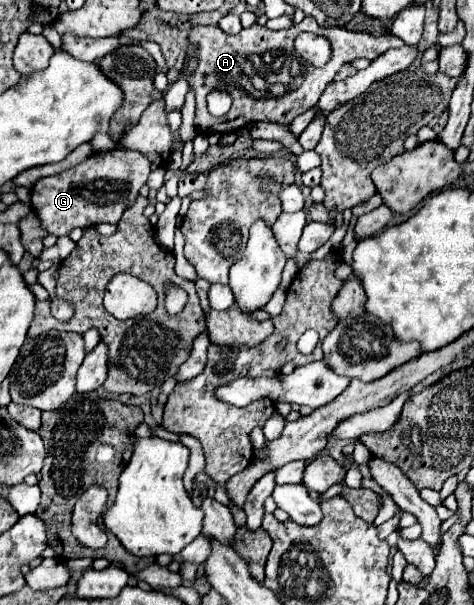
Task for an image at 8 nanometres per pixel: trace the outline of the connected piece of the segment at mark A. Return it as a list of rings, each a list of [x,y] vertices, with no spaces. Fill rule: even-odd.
[[[305,16],[303,22],[293,24],[287,30],[273,32],[267,26],[253,24],[251,28],[241,30],[237,36],[225,34],[219,26],[195,26],[189,34],[189,48],[193,46],[199,46],[199,66],[189,78],[189,84],[195,88],[195,98],[197,98],[195,126],[203,134],[207,132],[229,134],[253,122],[277,122],[277,124],[293,122],[299,114],[317,104],[325,86],[333,80],[333,76],[339,72],[343,64],[353,62],[357,58],[373,60],[389,48],[401,48],[403,40],[399,40],[393,34],[373,36],[367,32],[353,32],[347,28],[319,28],[315,18]],[[299,32],[319,32],[331,40],[333,56],[323,68],[303,64],[303,58],[293,48],[293,40]],[[249,66],[253,66],[255,72],[251,72]],[[253,74],[259,74],[265,80],[259,80],[261,84],[257,84]],[[213,86],[221,86],[229,90],[233,96],[231,110],[221,118],[211,116],[207,110],[205,96]]]

